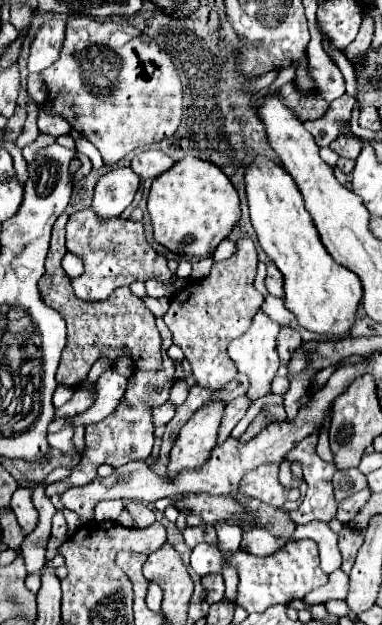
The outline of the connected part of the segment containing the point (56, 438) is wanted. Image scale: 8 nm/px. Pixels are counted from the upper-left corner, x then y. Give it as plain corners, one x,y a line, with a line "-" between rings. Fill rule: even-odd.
66,427
66,429
58,431
58,433
50,433
50,435
48,435
48,441
50,441
50,445
52,445
54,449
58,449
60,453
64,453
64,455
68,455
68,457
78,457
78,449
76,449
72,437
74,437
74,431
72,431
70,427

